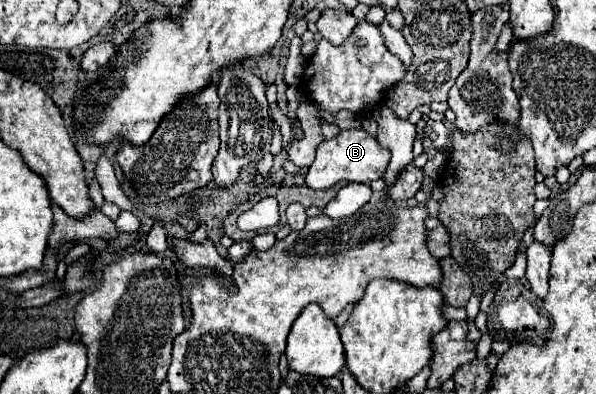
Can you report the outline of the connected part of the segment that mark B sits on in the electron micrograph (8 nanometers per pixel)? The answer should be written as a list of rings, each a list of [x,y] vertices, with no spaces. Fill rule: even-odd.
[[[340,129],[334,139],[322,141],[316,159],[306,173],[306,185],[310,189],[330,189],[338,181],[354,181],[354,183],[372,183],[374,179],[382,179],[390,161],[390,149],[382,147],[374,135],[364,129]]]

